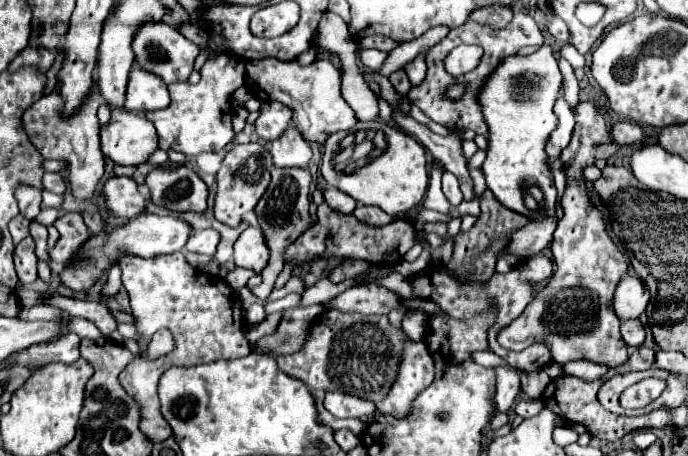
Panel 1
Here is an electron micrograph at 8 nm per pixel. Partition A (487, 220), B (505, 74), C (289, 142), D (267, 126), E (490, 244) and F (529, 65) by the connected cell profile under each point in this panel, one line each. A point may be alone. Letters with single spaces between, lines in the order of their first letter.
A E
B F
C
D

